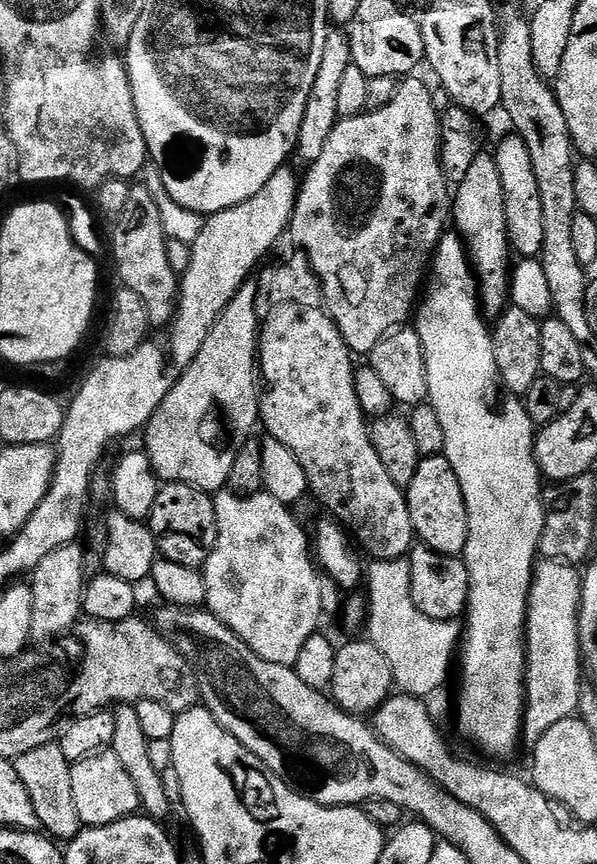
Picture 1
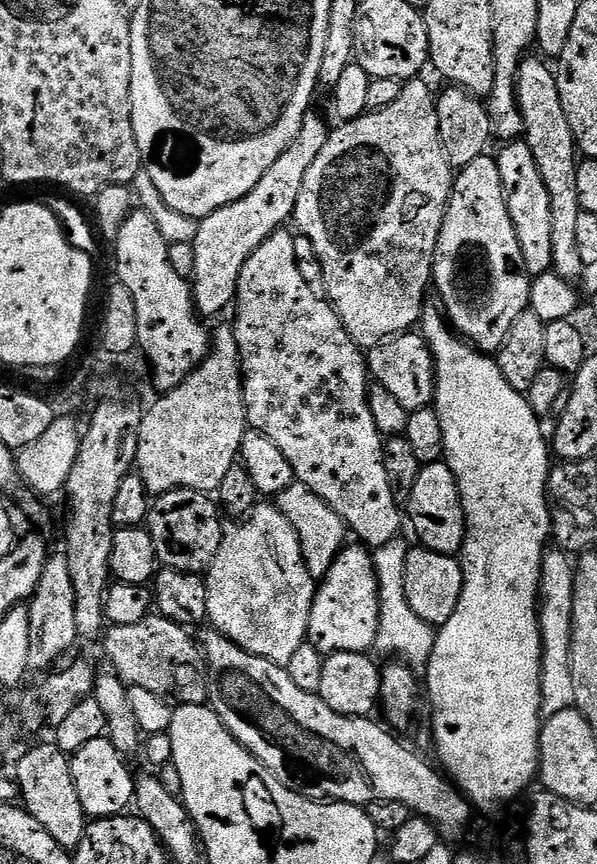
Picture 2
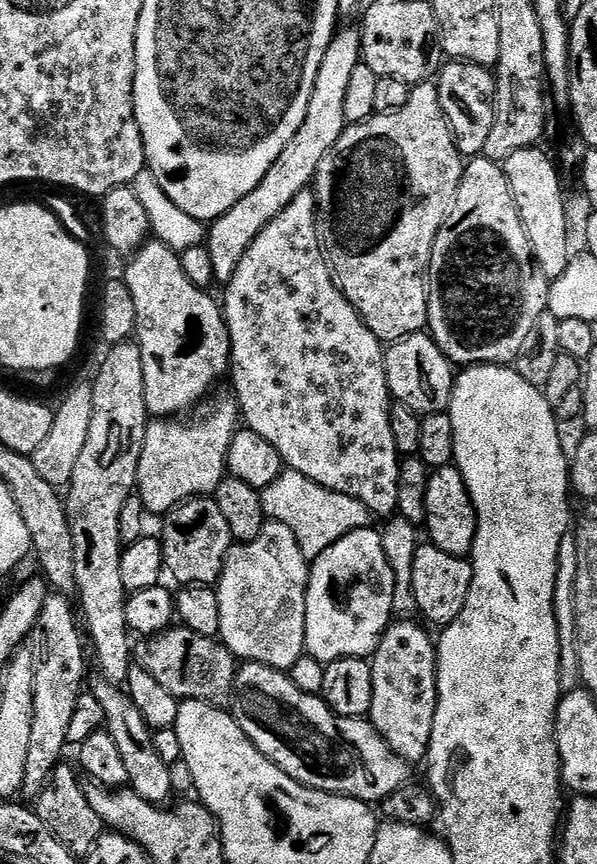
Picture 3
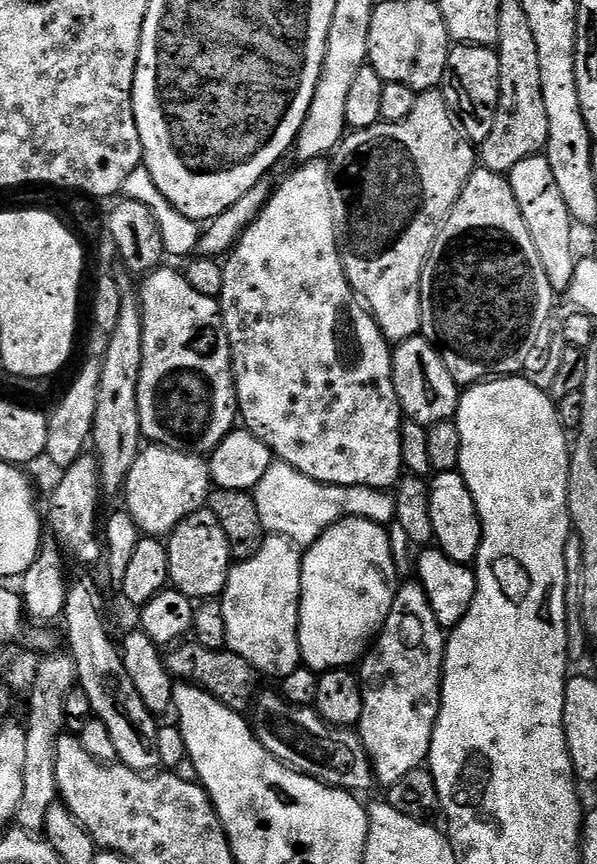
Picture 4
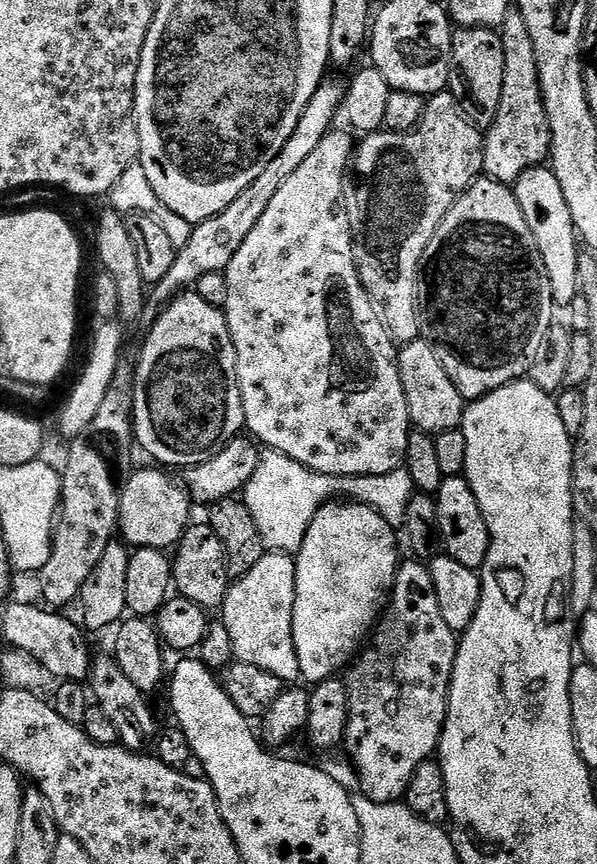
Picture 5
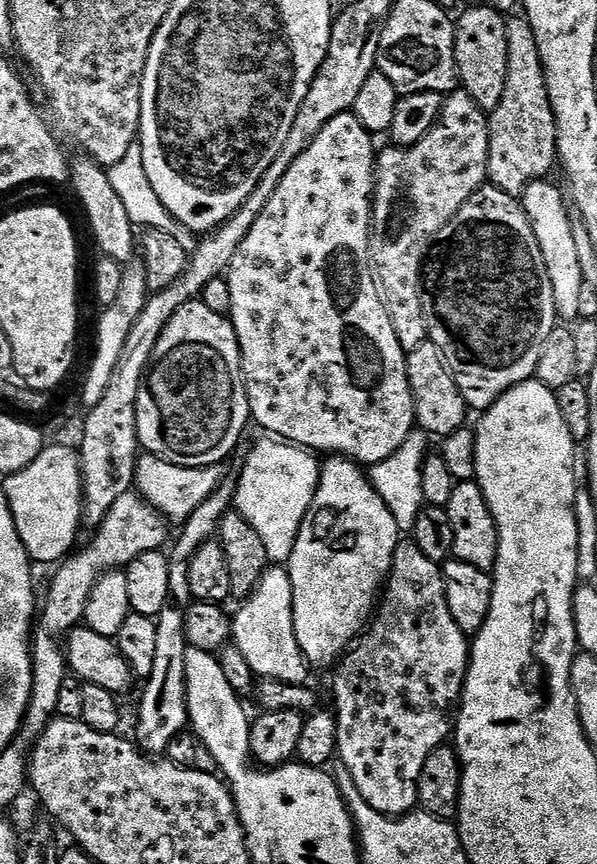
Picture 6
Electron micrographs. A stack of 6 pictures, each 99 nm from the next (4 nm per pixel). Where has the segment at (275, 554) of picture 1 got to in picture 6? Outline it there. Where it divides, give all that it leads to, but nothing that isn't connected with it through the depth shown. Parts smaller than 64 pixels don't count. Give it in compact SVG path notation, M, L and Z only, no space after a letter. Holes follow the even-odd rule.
M272 566L258 582L252 595L234 612L232 640L234 647L242 650L250 670L265 680L277 680L284 684L304 684L310 673L310 665L305 660L294 634L292 617L292 583L287 567Z

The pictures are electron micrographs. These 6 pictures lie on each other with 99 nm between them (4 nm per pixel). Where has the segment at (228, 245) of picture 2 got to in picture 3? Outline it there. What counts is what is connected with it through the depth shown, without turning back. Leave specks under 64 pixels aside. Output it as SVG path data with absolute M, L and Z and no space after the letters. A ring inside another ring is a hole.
M356 26L343 28L333 35L326 54L322 54L322 66L318 66L318 78L314 82L314 90L310 90L310 106L306 106L306 118L302 118L298 134L294 134L286 150L278 154L266 178L262 178L262 182L258 182L258 186L254 186L254 190L250 190L246 198L230 206L226 214L211 221L207 229L206 247L213 262L213 274L217 281L226 282L232 277L238 262L242 262L242 254L246 254L250 242L254 242L254 238L262 234L264 227L274 218L278 218L278 214L282 214L282 210L286 210L286 206L290 206L290 202L294 202L294 198L315 181L322 158L326 158L334 142L342 138L346 127L346 89L354 69L362 63L360 28Z

